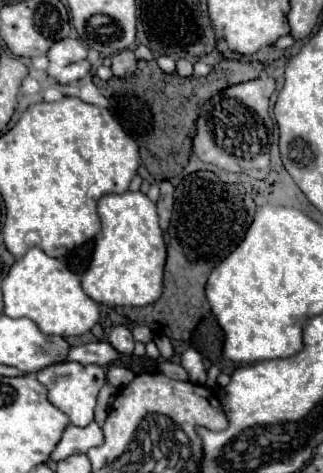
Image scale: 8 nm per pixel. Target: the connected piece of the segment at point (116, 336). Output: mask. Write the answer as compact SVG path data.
M115 326L111 332L109 332L109 342L113 344L113 348L121 354L133 354L133 346L135 346L135 340L133 340L133 334L127 326Z

